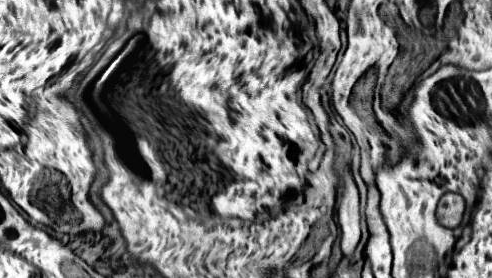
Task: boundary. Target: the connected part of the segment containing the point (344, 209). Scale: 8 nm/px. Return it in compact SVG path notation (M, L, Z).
M343 170L345 194L337 208L337 220L341 226L341 250L345 258L353 258L353 252L361 240L360 196L355 180L347 170Z

